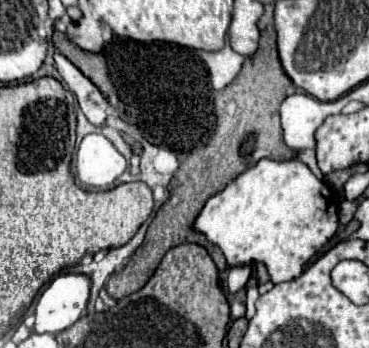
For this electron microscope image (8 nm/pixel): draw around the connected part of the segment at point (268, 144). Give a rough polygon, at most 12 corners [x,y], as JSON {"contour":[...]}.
{"contour":[[266,36],[220,92],[194,50],[54,46],[126,122],[180,160],[170,214],[108,294],[148,282],[212,192],[284,160],[298,88]]}

